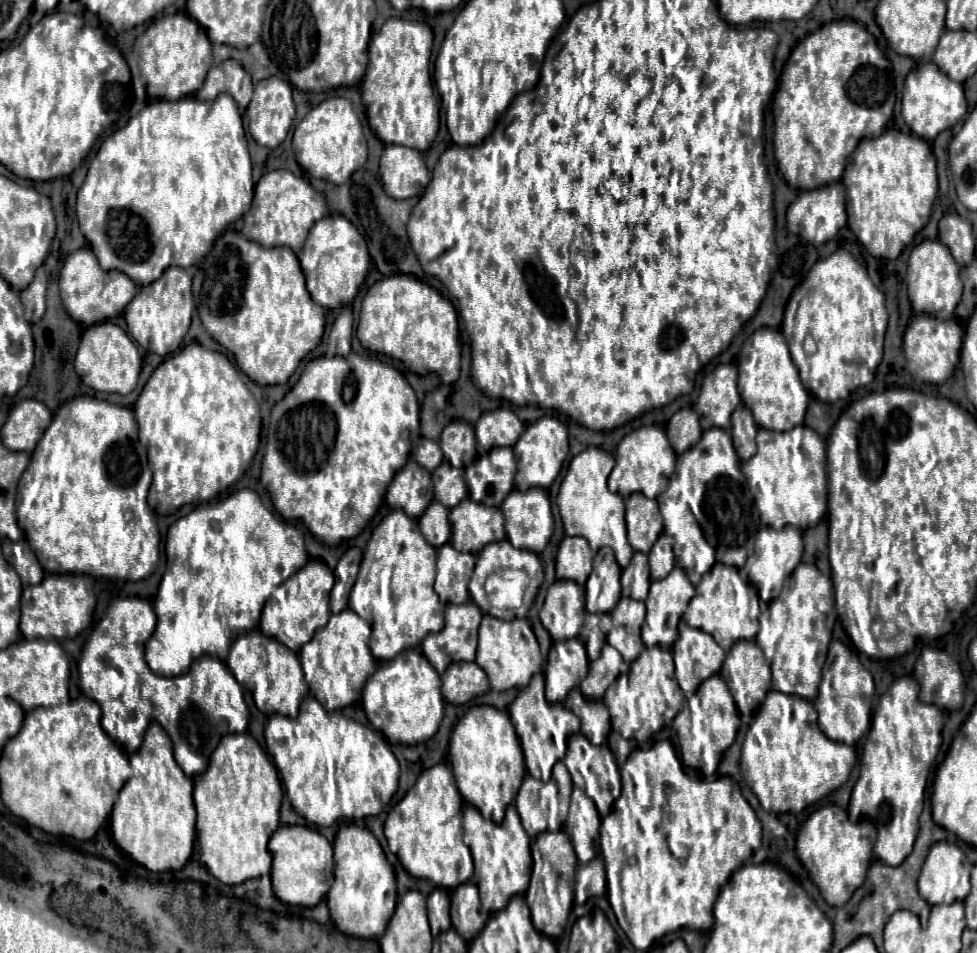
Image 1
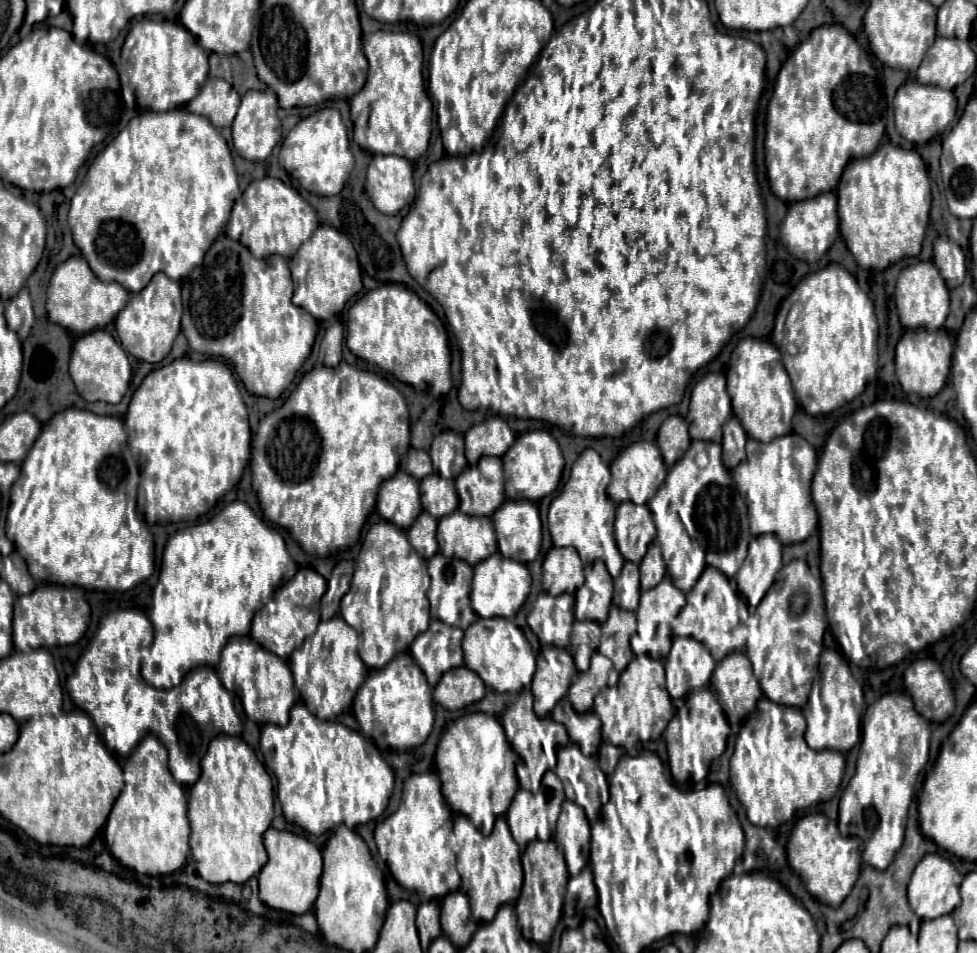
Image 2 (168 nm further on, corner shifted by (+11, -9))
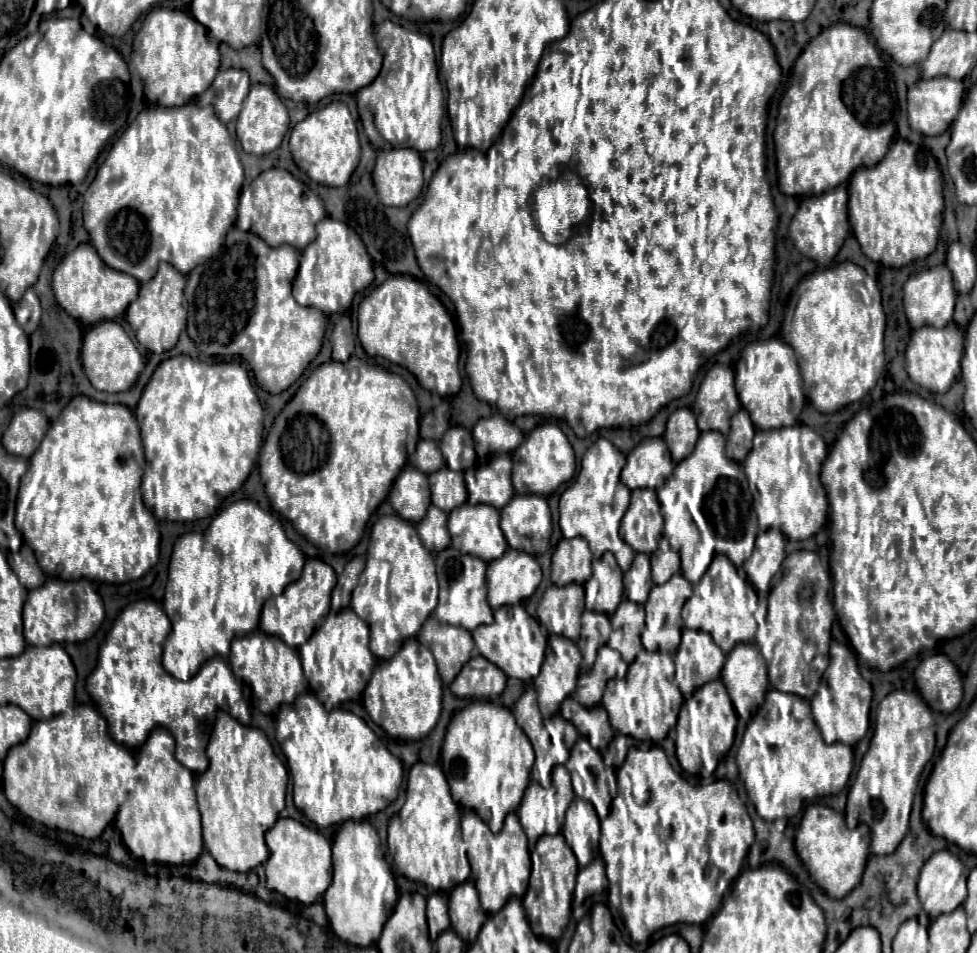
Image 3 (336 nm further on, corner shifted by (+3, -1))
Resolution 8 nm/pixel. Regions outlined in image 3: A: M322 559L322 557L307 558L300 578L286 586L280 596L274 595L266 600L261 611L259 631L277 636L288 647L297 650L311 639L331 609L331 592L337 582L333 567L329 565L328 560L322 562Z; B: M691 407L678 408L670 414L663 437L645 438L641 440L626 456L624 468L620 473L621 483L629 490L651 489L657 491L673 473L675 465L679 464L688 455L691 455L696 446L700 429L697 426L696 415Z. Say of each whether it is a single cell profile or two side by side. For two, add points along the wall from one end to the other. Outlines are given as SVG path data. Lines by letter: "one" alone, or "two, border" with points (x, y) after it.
A: one
B: two, border (663, 437), (662, 439), (669, 451), (671, 460), (675, 464)

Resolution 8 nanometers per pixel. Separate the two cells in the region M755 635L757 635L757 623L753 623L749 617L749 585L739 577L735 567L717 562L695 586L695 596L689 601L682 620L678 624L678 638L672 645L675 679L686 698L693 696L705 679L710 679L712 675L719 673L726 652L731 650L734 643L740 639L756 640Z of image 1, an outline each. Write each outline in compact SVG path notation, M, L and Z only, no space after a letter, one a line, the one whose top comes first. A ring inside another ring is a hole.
M721 562L713 565L695 586L695 596L689 601L682 620L690 627L711 635L725 652L730 651L740 639L756 640L757 623L749 617L749 585L739 577L735 567Z
M680 620L678 624L678 638L672 645L672 652L675 679L686 698L693 696L705 679L710 679L712 675L719 673L726 656L726 652L715 642L715 639L711 638L711 635L690 627L684 620Z

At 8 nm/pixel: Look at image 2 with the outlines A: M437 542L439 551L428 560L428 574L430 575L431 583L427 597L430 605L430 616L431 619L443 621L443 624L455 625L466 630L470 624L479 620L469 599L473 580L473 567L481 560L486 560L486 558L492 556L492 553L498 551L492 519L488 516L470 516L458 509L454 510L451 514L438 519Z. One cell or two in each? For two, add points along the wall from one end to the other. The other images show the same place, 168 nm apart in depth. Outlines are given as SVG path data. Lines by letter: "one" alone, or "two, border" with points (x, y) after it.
A: two, border (439, 550), (443, 555), (463, 559), (472, 567)

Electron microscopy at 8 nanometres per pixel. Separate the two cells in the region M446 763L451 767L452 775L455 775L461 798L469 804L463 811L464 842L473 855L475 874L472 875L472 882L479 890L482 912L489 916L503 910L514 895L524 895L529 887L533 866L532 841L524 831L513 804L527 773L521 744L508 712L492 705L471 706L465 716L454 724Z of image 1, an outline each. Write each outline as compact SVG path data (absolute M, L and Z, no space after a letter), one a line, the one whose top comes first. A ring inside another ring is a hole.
M492 705L471 706L454 724L446 763L455 775L464 802L476 807L485 819L502 823L505 809L514 802L527 774L521 744L508 712Z
M470 804L463 811L464 842L475 863L472 882L477 885L482 912L487 916L503 910L514 895L523 896L531 878L532 841L524 831L514 804L510 804L505 810L502 823L498 824L482 817L476 807Z

